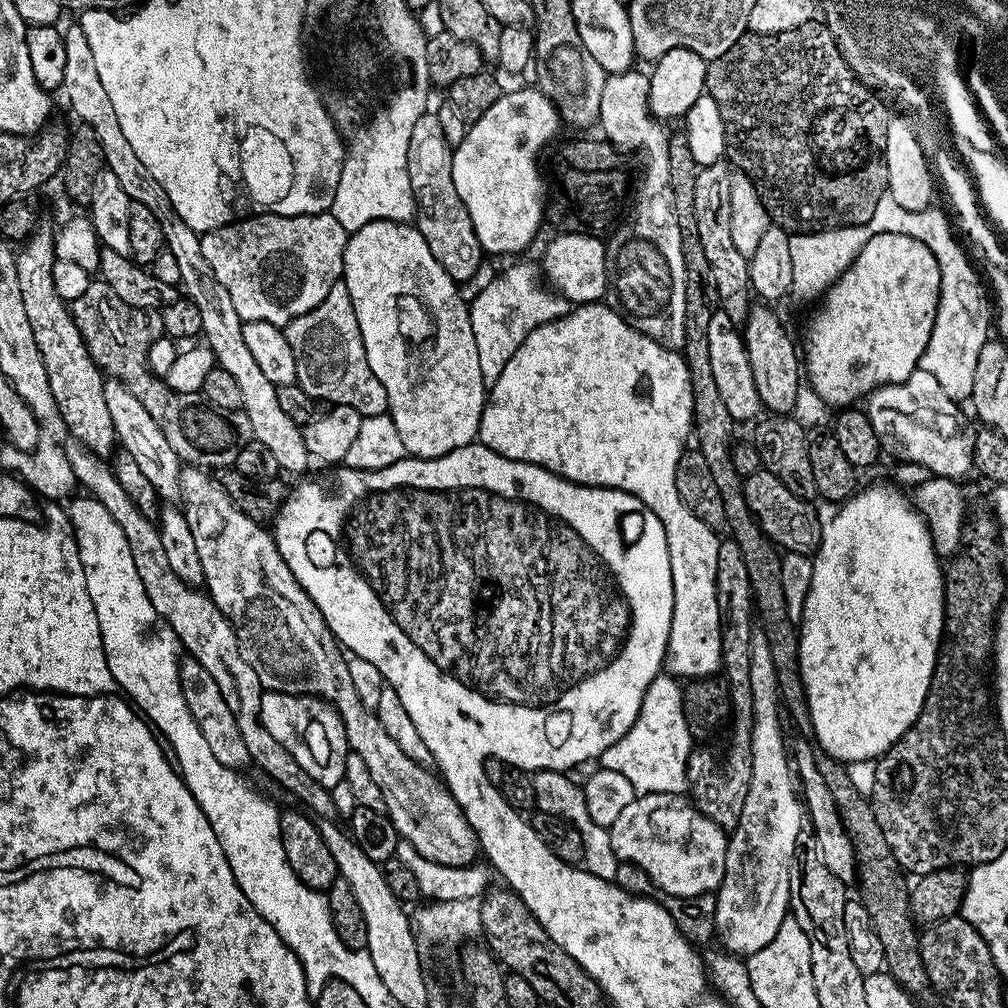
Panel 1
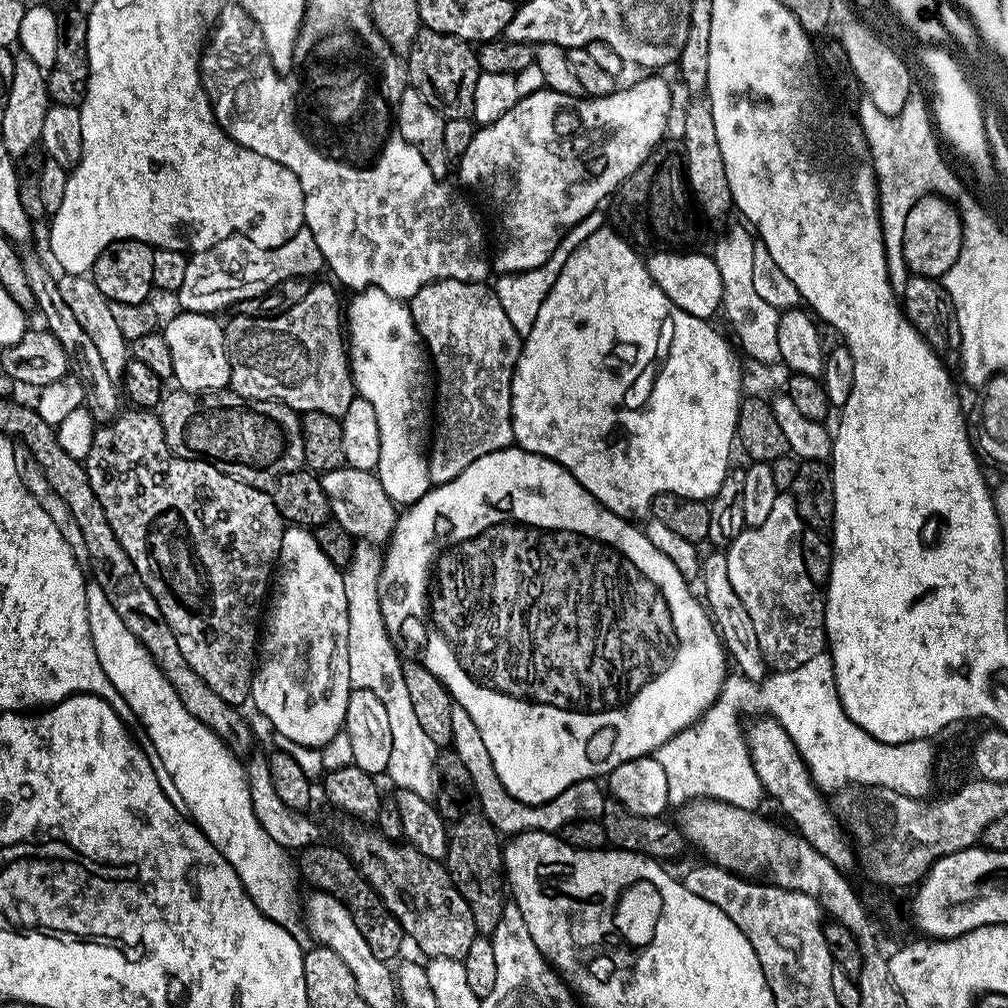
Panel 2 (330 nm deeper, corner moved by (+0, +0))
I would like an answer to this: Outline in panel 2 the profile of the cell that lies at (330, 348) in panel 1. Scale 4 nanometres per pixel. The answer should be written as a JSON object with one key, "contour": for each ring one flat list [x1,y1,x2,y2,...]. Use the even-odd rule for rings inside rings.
{"contour":[[313,283,304,298,296,306,286,310,284,314,279,314,274,318,252,318,233,315,232,321,226,324,226,339,228,341,228,361,230,362,230,388,242,398,247,400,276,400,279,404,286,405,287,408,294,409,298,414,305,412,321,412,322,414,330,414,334,417,341,417,346,414,346,409,350,407,350,402,358,395,356,385,352,383,352,366,350,363,350,354,346,349,346,342,342,340,340,328,342,332,342,300,340,304,340,296,328,284]]}

